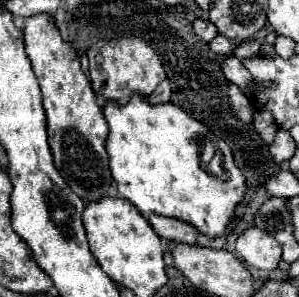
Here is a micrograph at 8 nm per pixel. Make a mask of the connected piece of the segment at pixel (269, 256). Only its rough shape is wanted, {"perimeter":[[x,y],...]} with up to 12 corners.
{"perimeter":[[251,226],[237,236],[235,250],[247,266],[275,270],[281,246]]}

